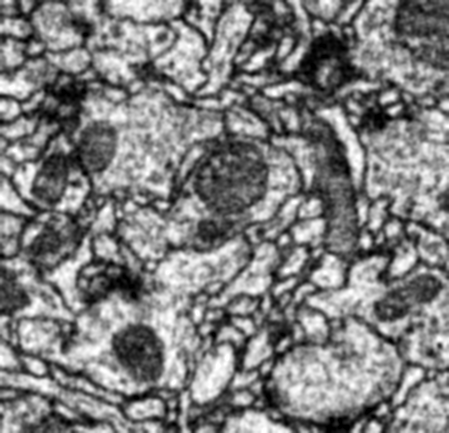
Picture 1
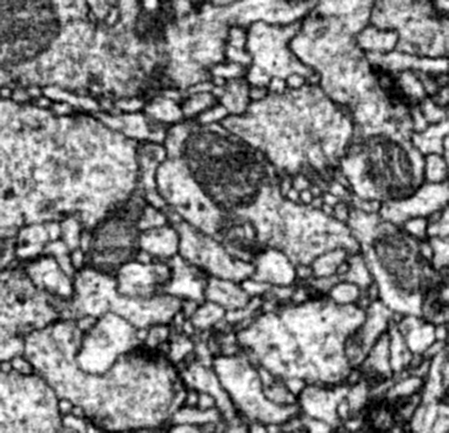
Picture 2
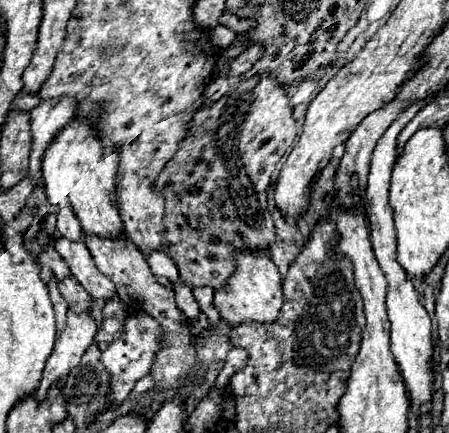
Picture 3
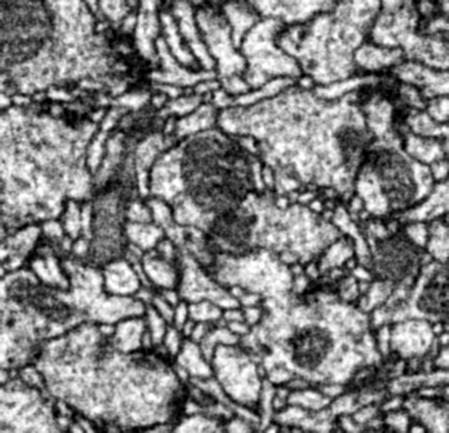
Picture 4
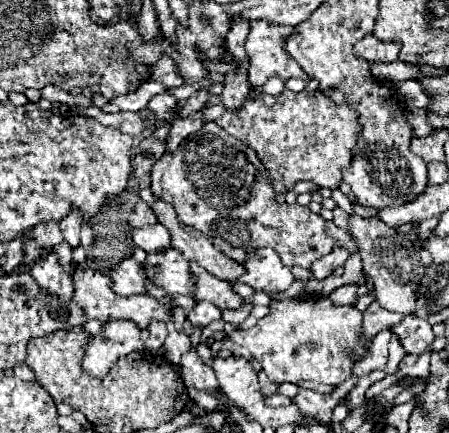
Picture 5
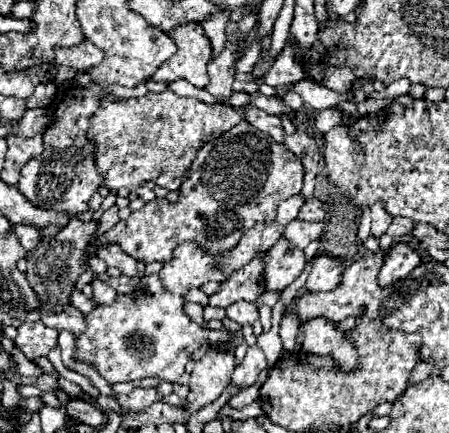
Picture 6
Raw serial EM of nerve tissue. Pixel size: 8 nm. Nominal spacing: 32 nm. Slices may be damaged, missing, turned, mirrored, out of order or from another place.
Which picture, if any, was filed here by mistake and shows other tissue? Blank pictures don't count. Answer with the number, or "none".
3

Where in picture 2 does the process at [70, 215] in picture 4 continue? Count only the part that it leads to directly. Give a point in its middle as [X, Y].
[70, 227]

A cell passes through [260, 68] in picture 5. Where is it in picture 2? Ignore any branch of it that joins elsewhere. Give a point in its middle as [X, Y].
[268, 43]

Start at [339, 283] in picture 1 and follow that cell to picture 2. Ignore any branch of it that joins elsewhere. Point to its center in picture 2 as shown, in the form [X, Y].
[134, 279]

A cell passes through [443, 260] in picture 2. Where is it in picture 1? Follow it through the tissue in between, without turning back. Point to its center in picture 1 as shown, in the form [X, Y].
[6, 227]

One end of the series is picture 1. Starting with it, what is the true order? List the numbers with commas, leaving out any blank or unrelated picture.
1, 4, 6, 5, 2

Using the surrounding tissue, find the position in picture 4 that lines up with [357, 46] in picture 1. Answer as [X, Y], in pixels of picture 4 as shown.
[89, 46]

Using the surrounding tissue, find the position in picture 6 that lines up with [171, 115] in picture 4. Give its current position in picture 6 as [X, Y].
[282, 112]

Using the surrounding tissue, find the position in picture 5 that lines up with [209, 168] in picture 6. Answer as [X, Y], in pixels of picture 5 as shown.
[245, 172]

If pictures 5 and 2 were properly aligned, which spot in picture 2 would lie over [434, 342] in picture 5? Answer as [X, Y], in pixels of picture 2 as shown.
[437, 343]

